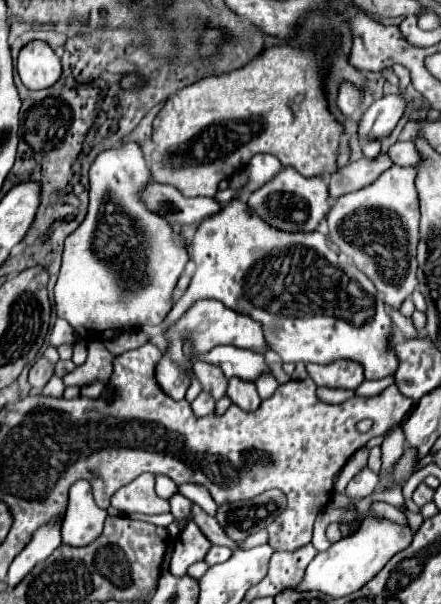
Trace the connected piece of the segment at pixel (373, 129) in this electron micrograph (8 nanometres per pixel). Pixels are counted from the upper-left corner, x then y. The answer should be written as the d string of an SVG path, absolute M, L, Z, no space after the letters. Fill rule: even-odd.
M400 93L384 95L382 99L374 101L366 109L360 121L360 129L358 129L360 139L366 141L366 139L380 139L384 135L390 135L396 123L400 121L404 109L406 109L406 99Z

